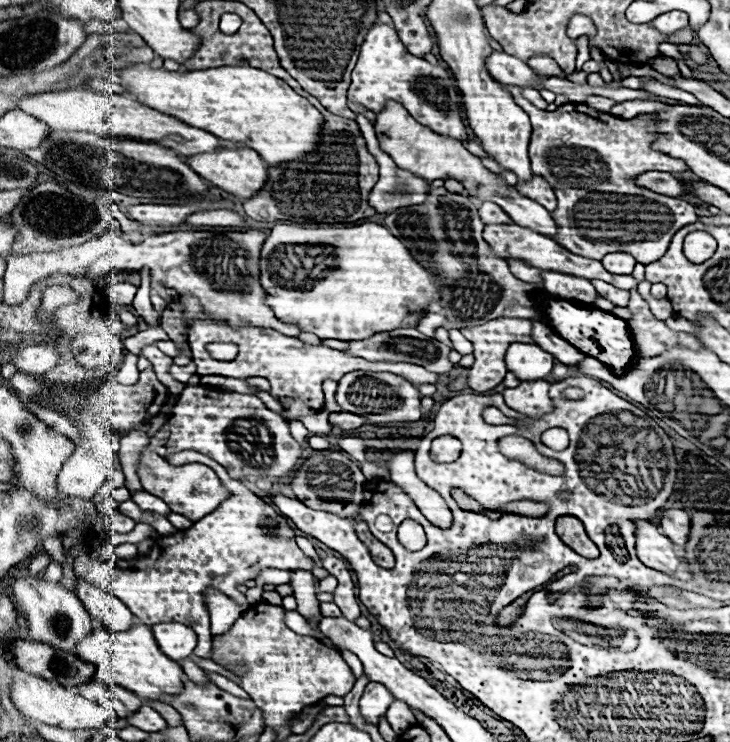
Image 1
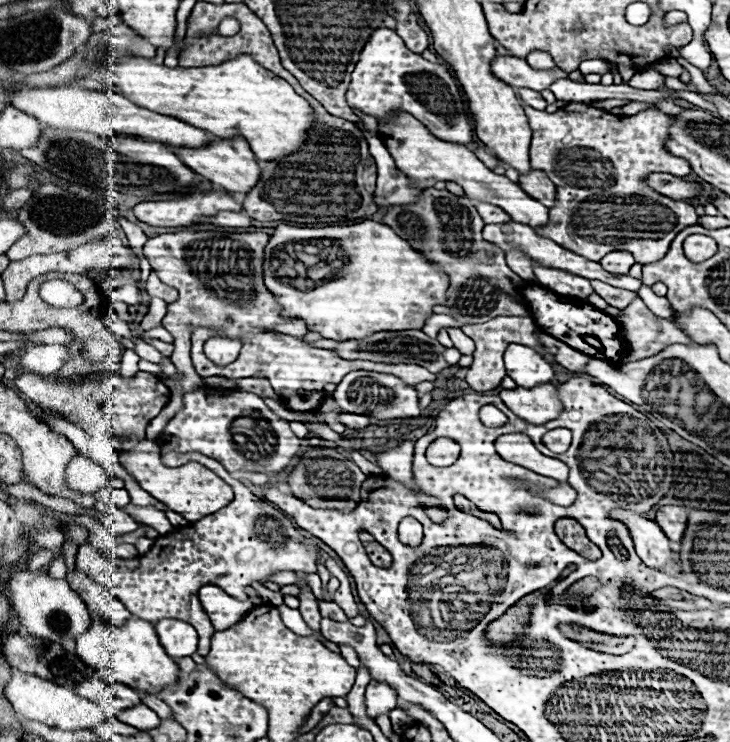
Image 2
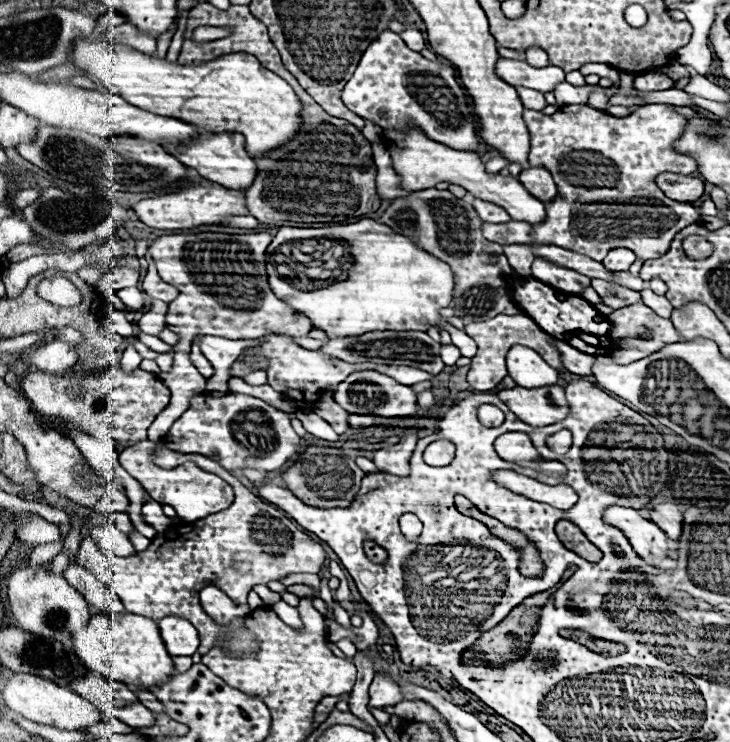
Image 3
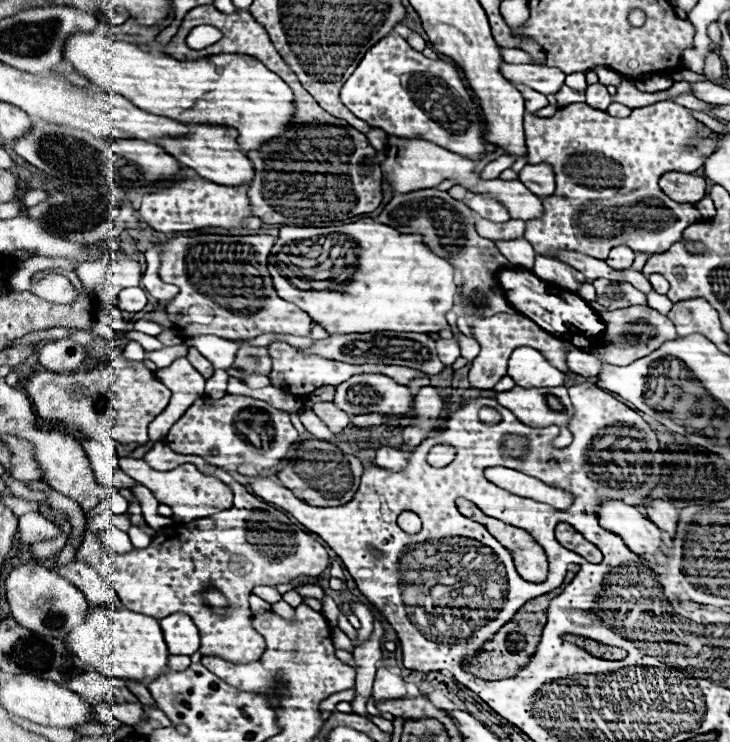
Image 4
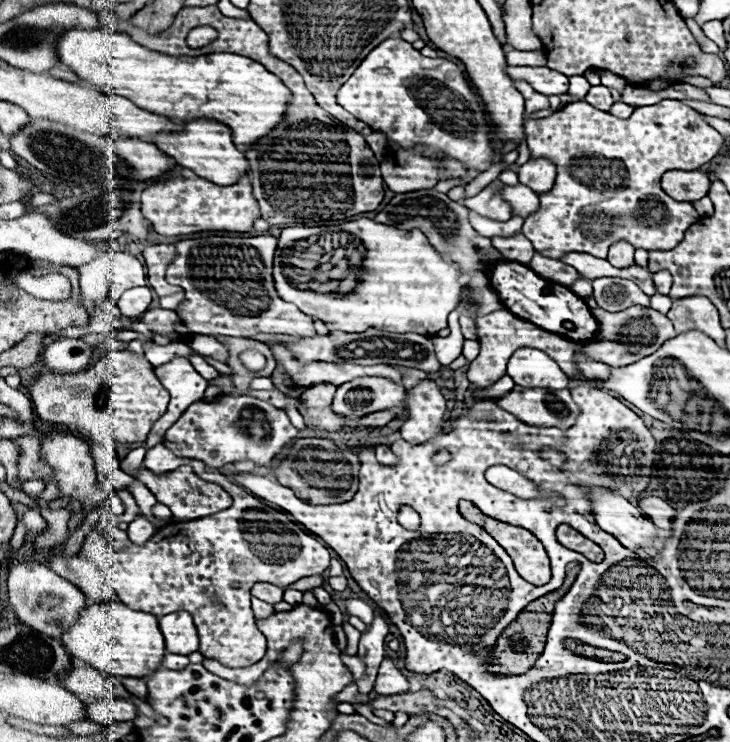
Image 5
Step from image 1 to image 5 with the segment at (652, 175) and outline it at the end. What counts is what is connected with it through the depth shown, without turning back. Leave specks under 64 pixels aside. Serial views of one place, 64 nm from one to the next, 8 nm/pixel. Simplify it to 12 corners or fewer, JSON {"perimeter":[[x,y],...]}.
{"perimeter":[[670,170],[662,188],[678,202],[706,196],[710,178],[702,170]]}

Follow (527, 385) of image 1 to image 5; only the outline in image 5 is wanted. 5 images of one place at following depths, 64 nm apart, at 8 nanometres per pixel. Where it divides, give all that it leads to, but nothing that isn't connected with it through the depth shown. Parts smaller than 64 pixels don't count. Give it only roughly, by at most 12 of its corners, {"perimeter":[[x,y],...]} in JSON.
{"perimeter":[[514,386],[496,402],[528,426],[566,430],[580,416],[568,388]]}

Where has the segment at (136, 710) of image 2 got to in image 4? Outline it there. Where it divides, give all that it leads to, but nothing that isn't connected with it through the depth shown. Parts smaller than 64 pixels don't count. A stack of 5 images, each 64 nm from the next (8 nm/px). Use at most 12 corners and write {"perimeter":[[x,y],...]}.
{"perimeter":[[110,704],[110,712],[122,724],[136,726],[148,720],[144,706]]}

